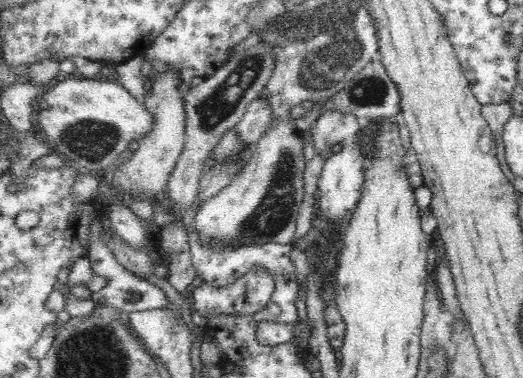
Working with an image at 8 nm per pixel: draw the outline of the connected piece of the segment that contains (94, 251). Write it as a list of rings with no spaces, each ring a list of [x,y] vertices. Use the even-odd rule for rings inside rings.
[[[95,220],[91,223],[88,231],[88,257],[94,273],[106,277],[108,282],[106,283],[107,286],[101,291],[93,293],[91,297],[93,303],[105,302],[105,304],[109,304],[109,306],[113,306],[113,308],[119,310],[125,317],[131,315],[133,311],[167,308],[170,305],[170,301],[167,299],[166,294],[154,284],[137,278],[133,272],[127,271],[125,266],[121,265],[119,260],[113,255],[113,252],[109,250],[109,246],[105,244],[101,233],[101,224],[99,224],[99,220]]]

